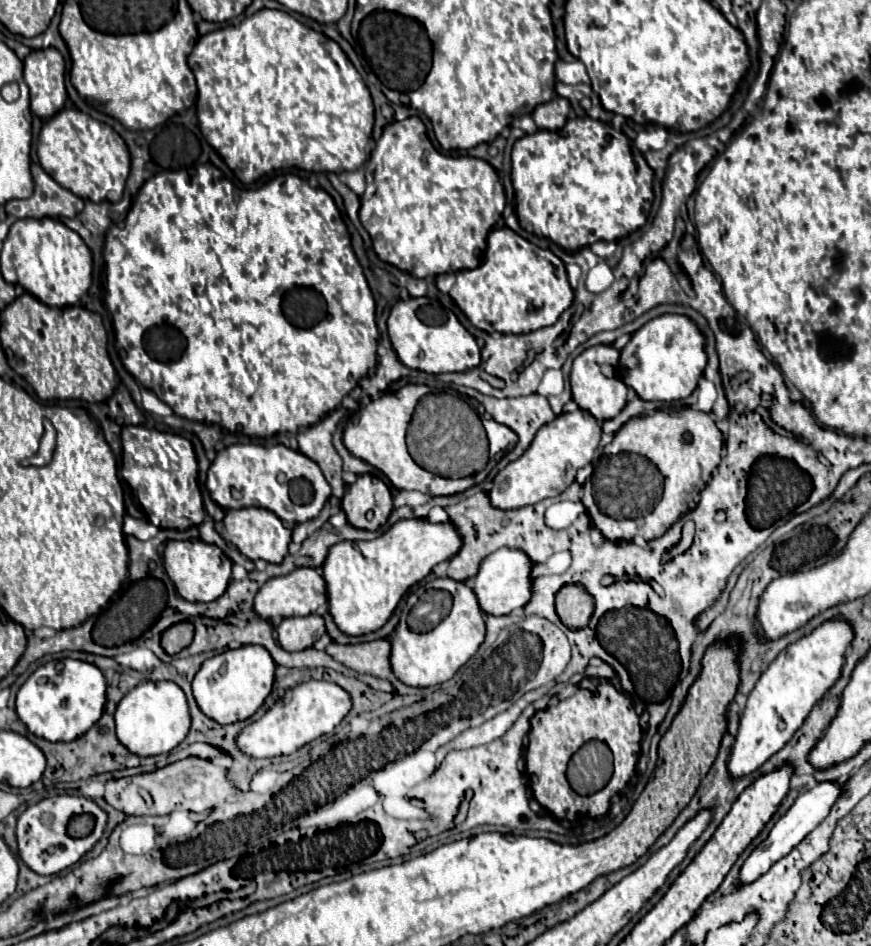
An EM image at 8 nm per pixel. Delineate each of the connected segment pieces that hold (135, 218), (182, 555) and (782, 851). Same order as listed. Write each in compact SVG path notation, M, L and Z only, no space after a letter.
M204 164L194 168L194 172L176 170L173 173L163 170L144 182L140 188L128 216L122 224L116 224L106 234L104 260L106 260L106 296L104 304L108 306L114 320L116 348L120 352L120 360L126 370L142 384L152 390L162 402L166 402L178 416L204 422L218 424L228 432L238 432L246 436L272 436L278 432L296 434L300 426L312 426L322 416L332 412L346 394L358 384L362 376L370 368L376 366L376 306L364 272L352 252L348 230L342 222L342 216L332 200L322 188L312 188L306 180L294 174L280 174L262 186L252 188L236 188L222 176L222 172Z
M168 540L164 550L164 568L178 594L188 602L212 602L226 592L230 582L230 558L214 544L202 540Z
M826 780L822 784L816 784L814 788L808 788L804 790L794 806L774 824L772 832L768 834L768 838L748 856L748 860L744 862L742 870L740 870L740 882L748 884L748 882L754 882L758 876L762 876L764 872L768 872L768 868L780 860L782 856L786 856L798 842L802 842L830 812L830 808L834 806L834 800L838 800L838 796L842 796L842 784L834 784L834 780Z

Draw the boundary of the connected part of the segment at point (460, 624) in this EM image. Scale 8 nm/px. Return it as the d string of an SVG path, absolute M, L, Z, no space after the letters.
M436 578L432 580L432 586L442 586L442 590L448 590L452 594L454 598L452 612L436 628L432 628L426 634L418 634L410 630L406 620L402 620L402 626L396 628L396 634L390 636L390 644L392 644L390 662L392 662L394 674L402 682L410 686L418 686L418 688L436 686L450 680L456 674L456 670L478 652L478 646L482 644L486 634L484 612L478 608L478 598L474 596L474 590L466 582Z

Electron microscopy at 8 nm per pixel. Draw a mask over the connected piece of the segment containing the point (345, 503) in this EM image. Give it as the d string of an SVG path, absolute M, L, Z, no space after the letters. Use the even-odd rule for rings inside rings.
M362 474L352 486L348 486L342 498L342 510L354 528L378 530L386 524L392 512L390 490L382 480ZM368 514L372 514L372 518Z

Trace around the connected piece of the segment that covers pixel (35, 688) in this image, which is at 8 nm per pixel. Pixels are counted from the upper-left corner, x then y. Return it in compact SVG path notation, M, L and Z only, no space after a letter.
M54 660L40 666L30 678L20 686L16 696L18 718L26 728L50 742L70 742L82 736L98 722L106 702L106 680L102 672L82 660Z

